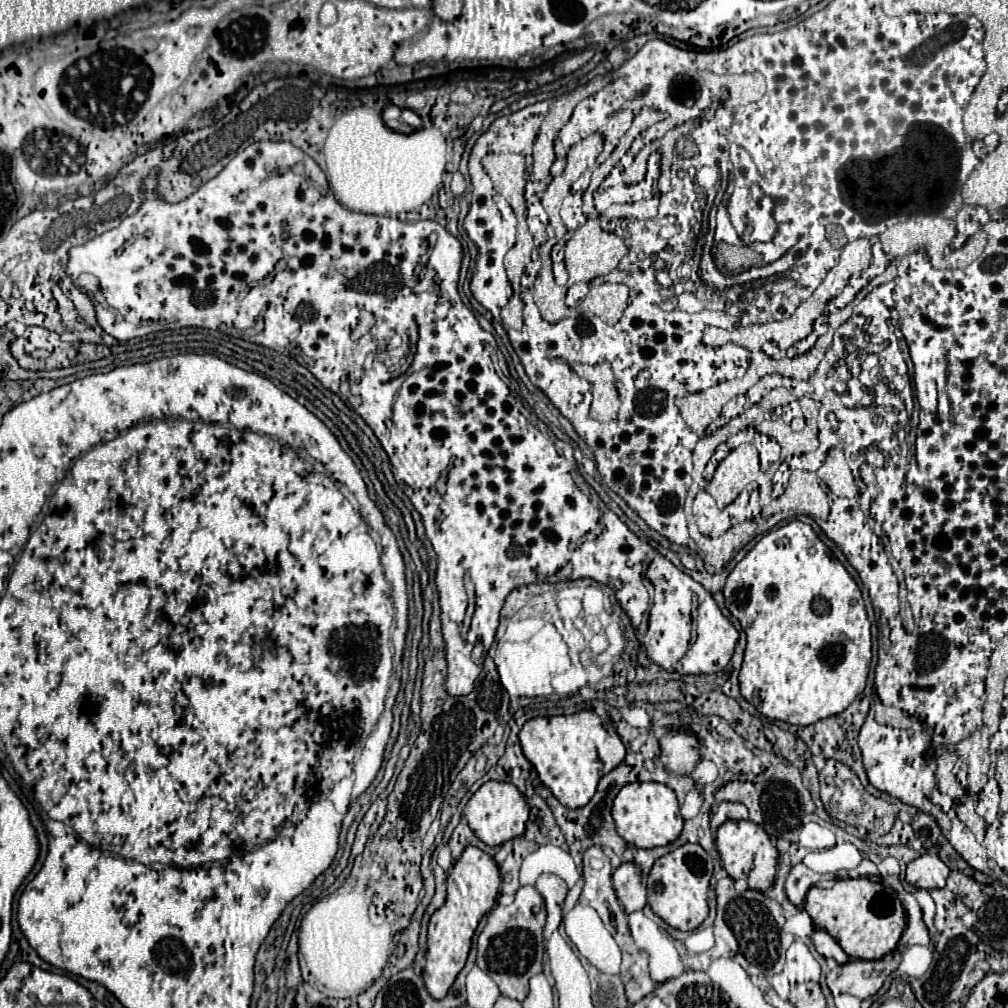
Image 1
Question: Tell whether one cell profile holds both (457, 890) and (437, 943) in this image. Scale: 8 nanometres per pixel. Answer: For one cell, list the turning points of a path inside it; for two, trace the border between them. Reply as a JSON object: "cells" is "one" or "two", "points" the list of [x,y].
{"cells":"one","points":[[449,921]]}

